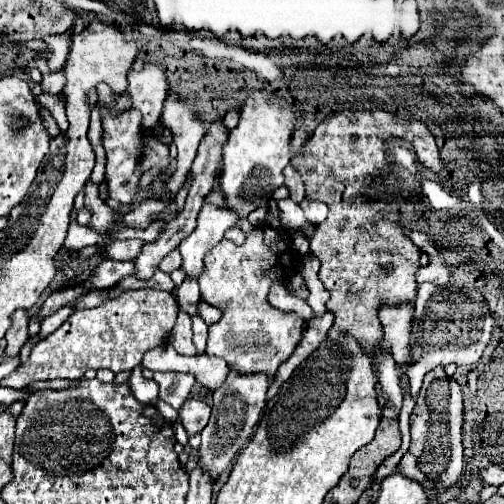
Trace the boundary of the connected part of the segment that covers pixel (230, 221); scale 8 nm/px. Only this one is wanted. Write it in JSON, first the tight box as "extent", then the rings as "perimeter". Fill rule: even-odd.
{"extent":[180,205,238,279],"perimeter":[[[204,205],[198,213],[198,225],[196,229],[180,243],[182,253],[182,271],[186,277],[198,279],[204,271],[204,255],[222,241],[224,231],[232,225],[236,225],[238,217],[230,211],[224,211],[222,207]]]}

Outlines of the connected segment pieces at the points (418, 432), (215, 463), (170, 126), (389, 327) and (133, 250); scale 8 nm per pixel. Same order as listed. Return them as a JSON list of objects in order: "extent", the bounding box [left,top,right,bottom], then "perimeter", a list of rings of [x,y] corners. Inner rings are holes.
[{"extent":[398,369,464,497],"perimeter":[[[434,369],[424,377],[424,385],[418,393],[416,407],[410,415],[410,433],[412,443],[408,453],[400,459],[398,471],[408,475],[408,479],[416,479],[424,483],[428,491],[432,489],[432,497],[440,495],[448,487],[456,485],[462,475],[462,421],[464,421],[464,405],[460,385],[454,379],[448,379],[444,369]]]},{"extent":[198,369,268,483],"perimeter":[[[230,369],[226,383],[212,393],[212,417],[204,431],[200,433],[202,443],[198,449],[198,467],[210,475],[212,483],[216,483],[220,475],[232,465],[234,457],[244,449],[250,435],[254,433],[254,427],[266,405],[266,391],[268,391],[266,375],[262,373],[240,375],[238,371]]]},{"extent":[160,97,206,195],"perimeter":[[[176,97],[166,99],[164,111],[160,117],[160,125],[168,131],[172,131],[174,145],[178,149],[176,169],[166,177],[166,191],[176,195],[188,181],[190,165],[198,153],[198,145],[202,137],[206,135],[204,123],[196,117],[196,111],[192,105],[178,101]]]},{"extent":[380,303,412,363],"perimeter":[[[412,303],[398,307],[380,307],[380,323],[384,327],[384,341],[388,343],[394,361],[410,363],[408,341],[410,341],[410,321],[412,321]]]},{"extent":[108,239,144,261],"perimeter":[[[112,239],[112,243],[108,243],[108,257],[110,259],[132,261],[142,245],[144,245],[144,241],[140,241],[140,239],[128,239],[128,241]]]}]

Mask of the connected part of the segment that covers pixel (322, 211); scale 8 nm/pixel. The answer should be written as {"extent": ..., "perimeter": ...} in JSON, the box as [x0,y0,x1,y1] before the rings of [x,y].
{"extent":[300,198,329,225],"perimeter":[[[307,198],[300,203],[300,207],[303,210],[306,219],[314,225],[318,225],[324,221],[329,212],[329,208],[324,202],[313,201]]]}

